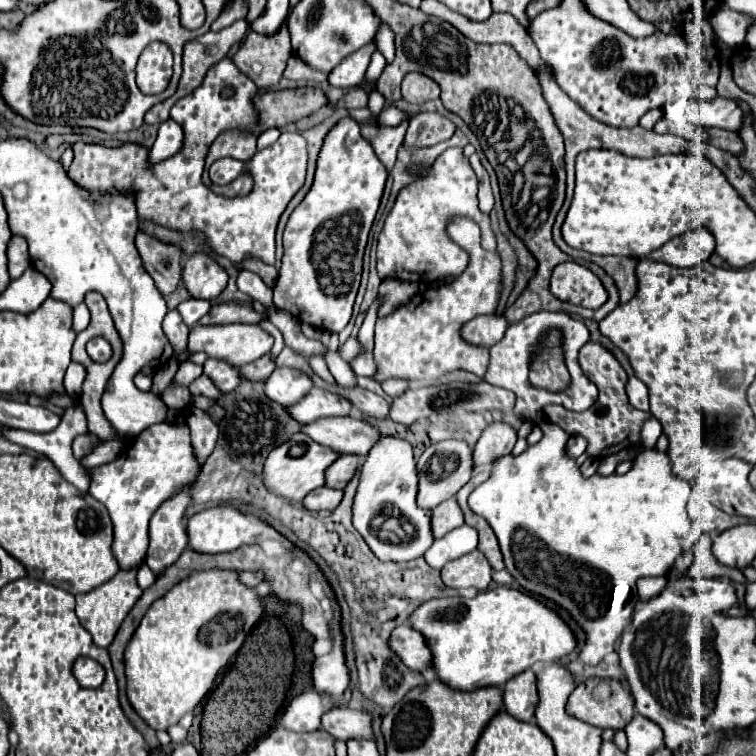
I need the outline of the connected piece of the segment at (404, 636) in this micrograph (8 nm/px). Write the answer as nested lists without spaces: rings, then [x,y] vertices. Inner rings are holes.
[[[398,626],[392,632],[392,650],[396,650],[404,664],[412,670],[424,672],[432,666],[432,652],[426,644],[426,638],[410,626]]]

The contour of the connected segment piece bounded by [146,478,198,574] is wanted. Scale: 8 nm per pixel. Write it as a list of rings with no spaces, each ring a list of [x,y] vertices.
[[[198,478],[162,502],[150,520],[150,546],[146,564],[154,574],[170,568],[172,562],[176,562],[176,558],[182,554],[184,546],[188,546],[186,508],[192,500],[192,488],[196,482]]]

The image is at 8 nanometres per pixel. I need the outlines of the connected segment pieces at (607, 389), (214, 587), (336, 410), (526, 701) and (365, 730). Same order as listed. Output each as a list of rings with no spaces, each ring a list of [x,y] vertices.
[[[590,342],[590,374],[586,374],[600,390],[600,398],[596,406],[588,408],[586,412],[570,412],[562,406],[556,406],[556,424],[566,430],[568,434],[580,434],[588,440],[588,454],[592,458],[604,458],[610,454],[618,454],[624,448],[630,448],[632,444],[638,444],[640,440],[640,428],[644,420],[650,418],[648,412],[636,410],[626,396],[626,382],[628,374],[622,368],[622,364],[614,358],[612,352],[608,352],[598,342]]]
[[[236,570],[192,572],[192,578],[178,582],[160,600],[156,600],[144,614],[136,634],[132,636],[124,652],[128,700],[134,710],[146,720],[146,724],[154,730],[168,730],[172,724],[178,724],[178,720],[186,712],[192,712],[212,688],[220,668],[224,668],[244,644],[248,632],[260,620],[262,612],[264,606],[256,588],[242,584]]]
[[[314,388],[312,394],[302,398],[296,406],[290,406],[288,410],[292,418],[298,418],[298,422],[310,424],[314,420],[328,418],[328,416],[348,416],[352,414],[352,404],[336,392]]]
[[[532,670],[518,674],[504,686],[504,708],[520,722],[530,722],[534,718],[536,702],[536,676]]]
[[[336,708],[324,714],[322,726],[334,734],[338,740],[372,740],[376,742],[374,730],[372,730],[372,714],[364,710],[352,710],[352,708]]]

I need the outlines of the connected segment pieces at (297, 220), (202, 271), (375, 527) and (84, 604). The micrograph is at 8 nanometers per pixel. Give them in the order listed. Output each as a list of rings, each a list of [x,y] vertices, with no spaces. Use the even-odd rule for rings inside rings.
[[[352,118],[340,120],[324,140],[310,192],[306,194],[304,202],[292,212],[284,230],[284,256],[278,280],[274,284],[274,304],[278,308],[290,310],[296,320],[308,322],[320,330],[340,332],[346,328],[352,314],[356,290],[360,286],[362,256],[368,232],[380,206],[386,178],[388,170],[374,154],[372,144],[360,134],[360,124]]]
[[[196,252],[186,260],[184,284],[194,298],[214,300],[228,284],[226,270],[206,252]]]
[[[382,436],[362,464],[360,486],[354,498],[354,526],[380,560],[410,562],[422,558],[424,552],[432,546],[434,542],[432,524],[430,524],[432,512],[418,508],[416,494],[418,494],[418,472],[412,456],[412,446],[406,440]],[[380,540],[394,544],[400,542],[400,544],[380,546]]]
[[[140,564],[130,570],[120,570],[112,580],[104,582],[102,586],[98,586],[86,594],[76,594],[76,616],[78,616],[80,624],[92,634],[96,646],[106,648],[114,640],[120,624],[124,622],[124,618],[128,616],[128,612],[132,610],[136,600],[142,596],[142,588],[136,582],[136,572],[138,572],[136,568],[140,568]]]

